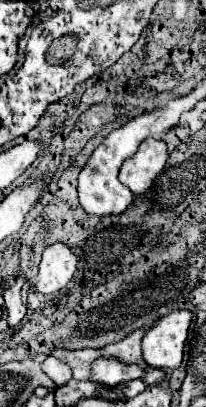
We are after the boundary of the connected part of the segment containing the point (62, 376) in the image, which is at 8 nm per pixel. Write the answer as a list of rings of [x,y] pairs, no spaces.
[[[48,356],[44,362],[42,362],[42,370],[46,372],[46,376],[56,384],[56,386],[64,386],[70,378],[72,378],[72,370],[58,358],[52,358]]]

